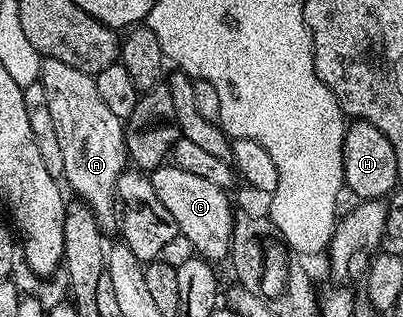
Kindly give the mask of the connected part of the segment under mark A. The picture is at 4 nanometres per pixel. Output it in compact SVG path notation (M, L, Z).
M43 58L40 80L48 92L52 124L56 124L56 136L64 155L62 178L65 185L70 185L82 197L79 199L92 208L103 231L117 231L120 226L116 213L118 181L128 166L123 119L112 116L104 100L100 100L100 92L96 92L93 77L80 72L80 68L72 68L60 60Z

